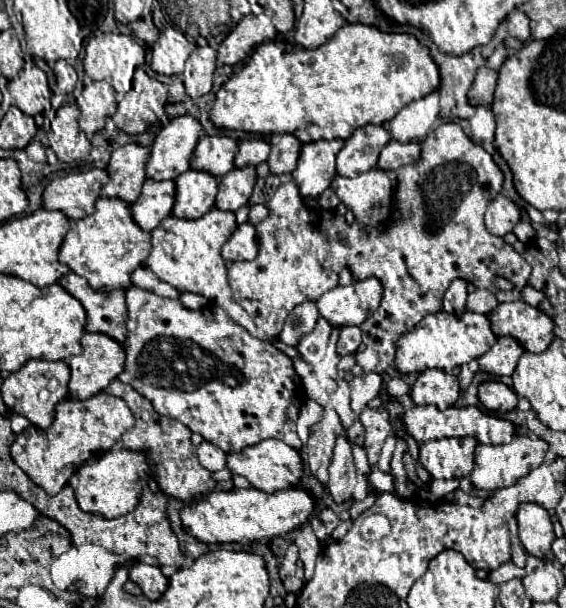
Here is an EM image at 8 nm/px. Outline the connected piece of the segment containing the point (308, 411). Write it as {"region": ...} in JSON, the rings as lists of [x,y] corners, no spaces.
{"region":[[[308,399],[302,405],[300,417],[296,421],[296,433],[298,433],[298,437],[300,437],[302,443],[306,443],[308,435],[310,435],[310,427],[322,419],[322,413],[324,413],[324,409],[316,401],[312,401],[312,399]]]}

